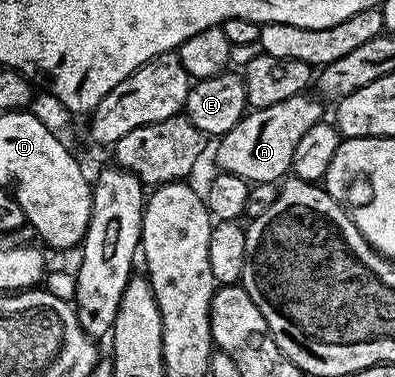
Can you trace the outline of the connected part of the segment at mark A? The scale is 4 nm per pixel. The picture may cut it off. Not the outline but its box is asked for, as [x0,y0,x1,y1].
[215,94,324,184]

